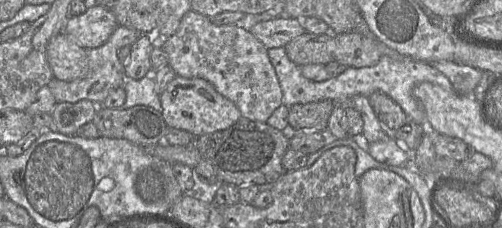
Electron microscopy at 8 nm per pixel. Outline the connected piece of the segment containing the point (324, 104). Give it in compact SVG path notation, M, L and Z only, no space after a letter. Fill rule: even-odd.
M331 100L292 105L288 108L289 132L325 132L334 107Z

